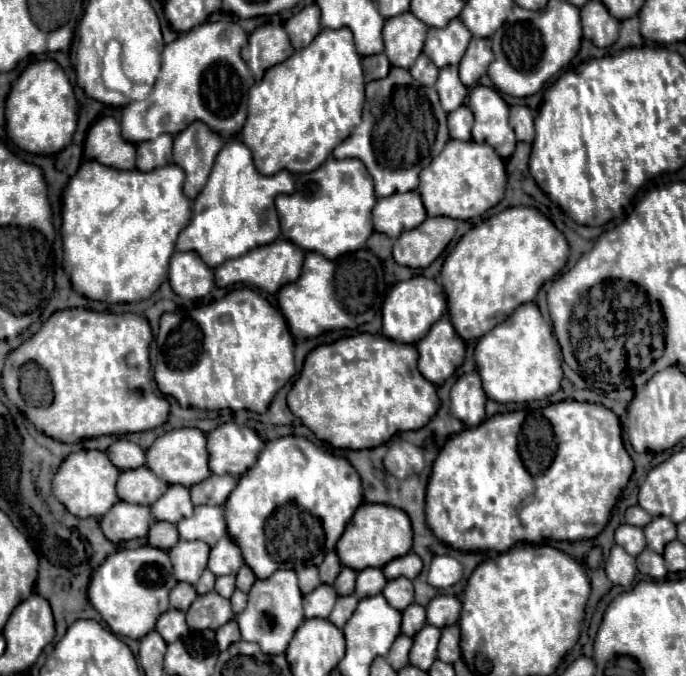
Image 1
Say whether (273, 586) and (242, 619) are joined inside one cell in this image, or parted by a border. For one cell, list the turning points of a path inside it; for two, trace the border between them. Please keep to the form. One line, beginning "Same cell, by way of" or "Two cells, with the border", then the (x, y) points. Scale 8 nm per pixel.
Same cell, by way of (257, 592), (244, 619)

